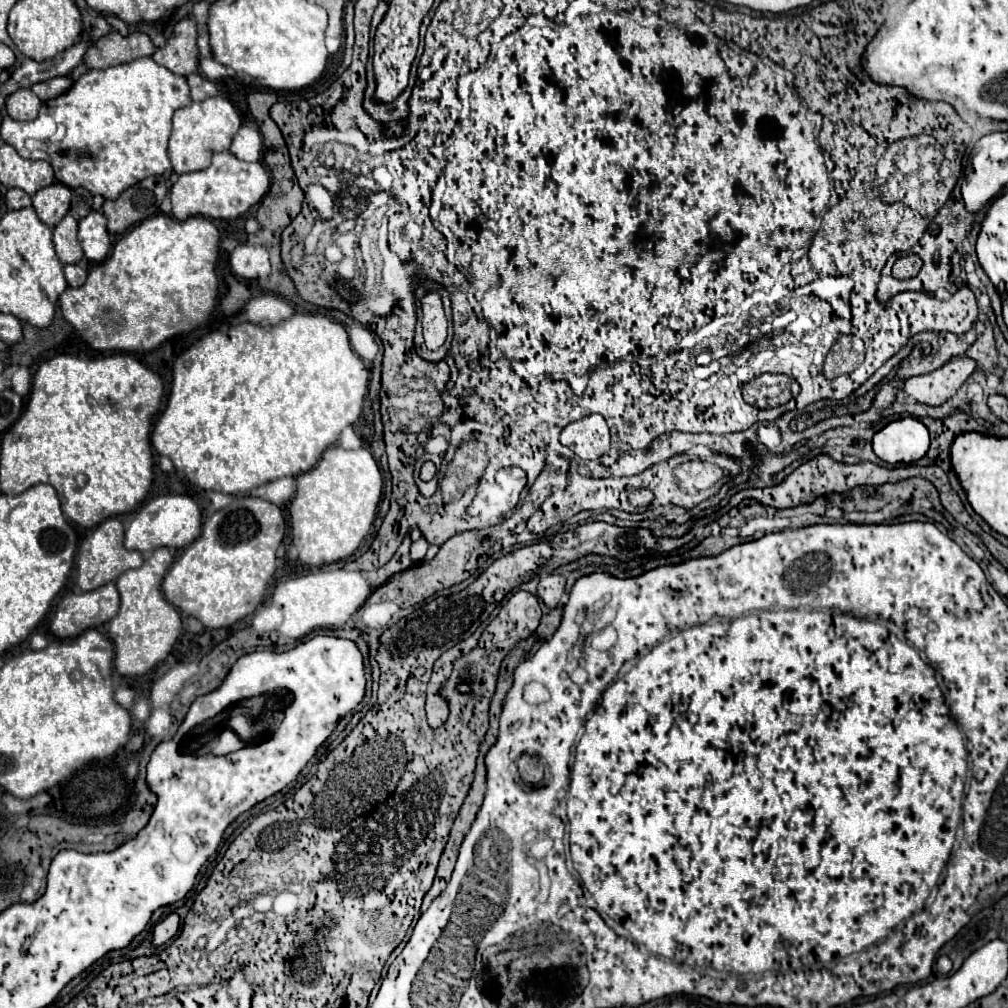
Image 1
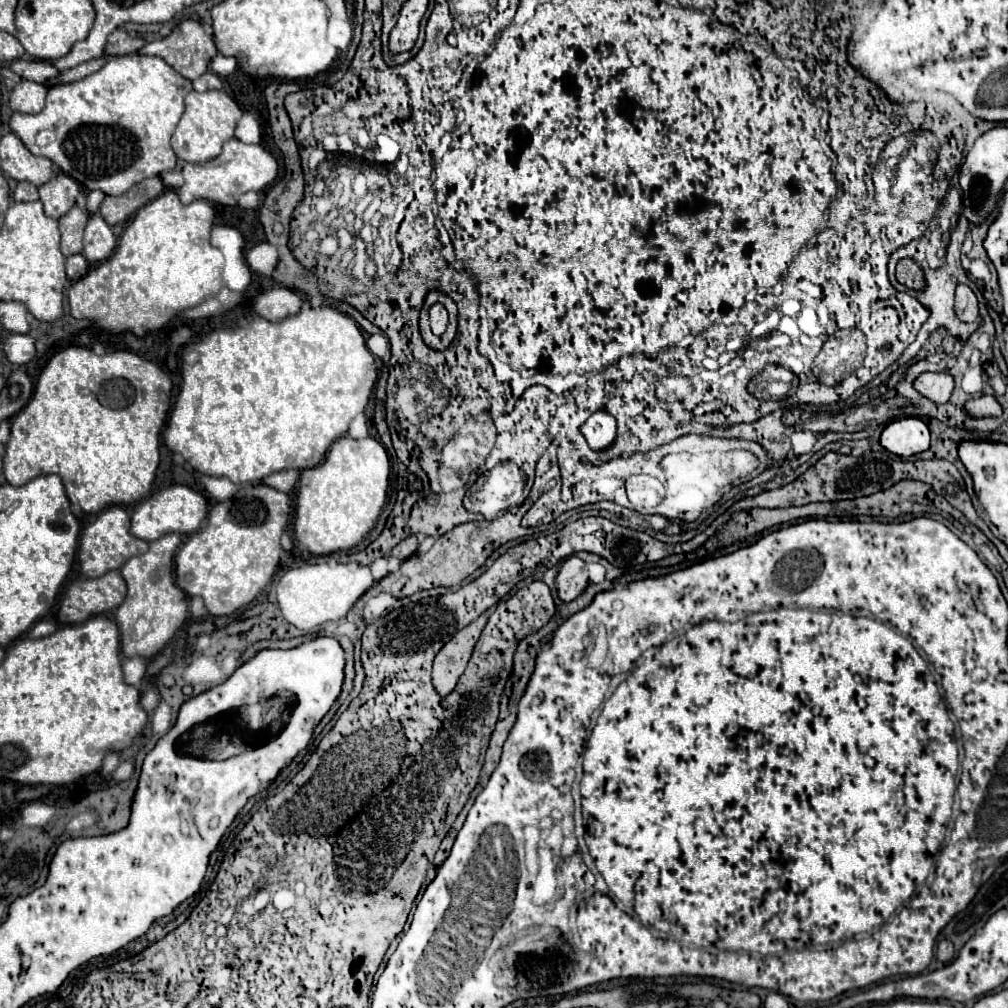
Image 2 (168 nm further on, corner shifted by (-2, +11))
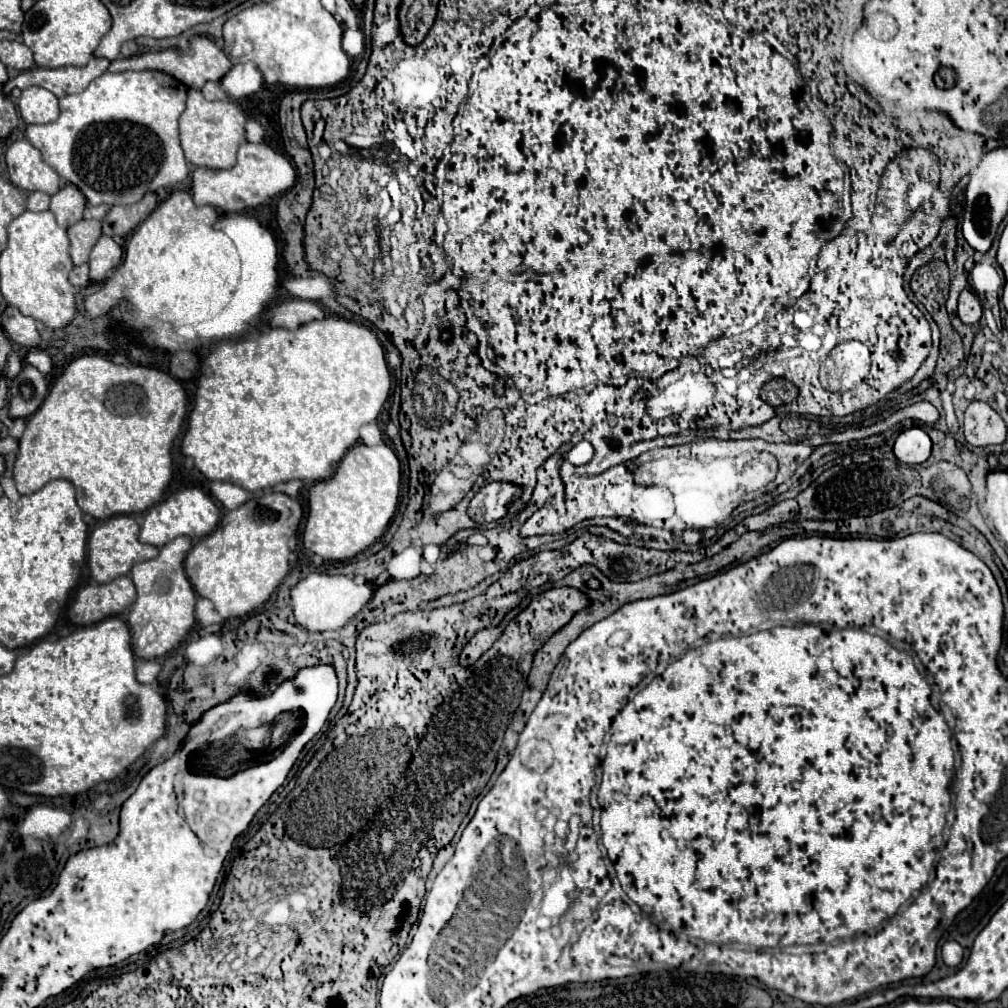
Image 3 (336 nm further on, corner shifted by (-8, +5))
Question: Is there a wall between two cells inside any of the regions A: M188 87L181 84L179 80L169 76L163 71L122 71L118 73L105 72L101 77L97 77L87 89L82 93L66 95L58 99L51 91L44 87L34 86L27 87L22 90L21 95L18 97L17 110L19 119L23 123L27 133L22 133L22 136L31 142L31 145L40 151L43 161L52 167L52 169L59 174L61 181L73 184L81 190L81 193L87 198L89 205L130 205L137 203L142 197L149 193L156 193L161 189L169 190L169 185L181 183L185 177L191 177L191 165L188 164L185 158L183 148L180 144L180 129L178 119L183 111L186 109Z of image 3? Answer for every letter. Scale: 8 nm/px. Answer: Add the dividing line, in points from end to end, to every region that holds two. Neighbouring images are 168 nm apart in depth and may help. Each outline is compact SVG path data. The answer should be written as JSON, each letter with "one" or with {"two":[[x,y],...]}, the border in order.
{"A":{"two":[[59,99],[59,113],[54,120],[46,123],[26,123],[24,125]]}}

